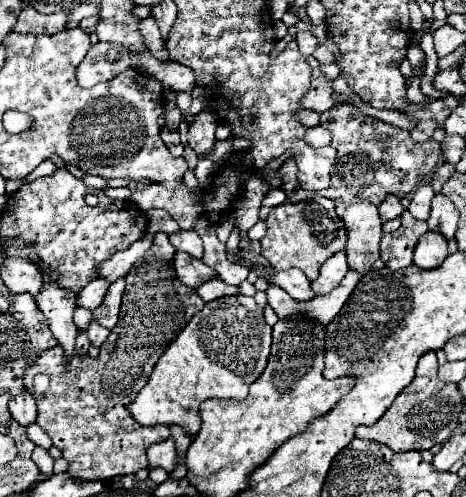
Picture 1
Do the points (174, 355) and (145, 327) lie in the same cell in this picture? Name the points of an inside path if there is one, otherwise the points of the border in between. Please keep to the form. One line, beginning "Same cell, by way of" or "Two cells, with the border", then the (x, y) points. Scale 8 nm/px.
Two cells, with the border (137, 395), (140, 389), (148, 382), (158, 359), (164, 354), (170, 343), (184, 330), (184, 327), (188, 325), (192, 317), (204, 308)

